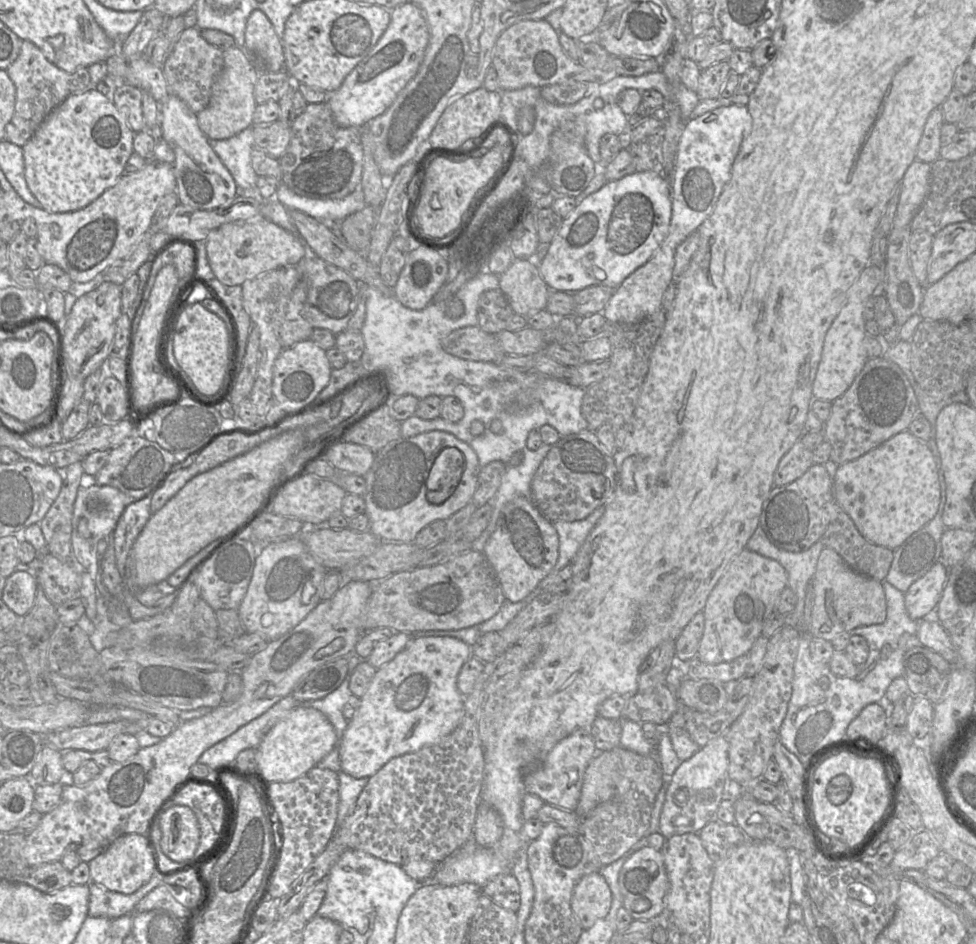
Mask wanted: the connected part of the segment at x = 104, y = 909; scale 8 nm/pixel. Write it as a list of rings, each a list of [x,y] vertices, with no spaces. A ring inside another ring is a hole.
[[[154,871],[150,881],[133,894],[110,891],[103,885],[89,882],[88,915],[92,917],[118,918],[133,914],[134,908],[150,891],[163,884],[163,876]]]

